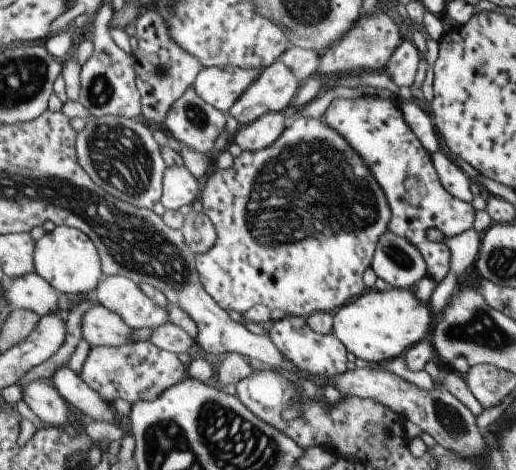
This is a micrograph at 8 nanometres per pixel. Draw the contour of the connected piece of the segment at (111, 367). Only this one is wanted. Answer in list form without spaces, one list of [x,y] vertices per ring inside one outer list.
[[[137,341],[120,347],[91,346],[80,375],[109,404],[117,398],[135,404],[141,399],[154,401],[172,386],[183,382],[187,378],[187,368],[176,353],[161,350],[151,341]]]

